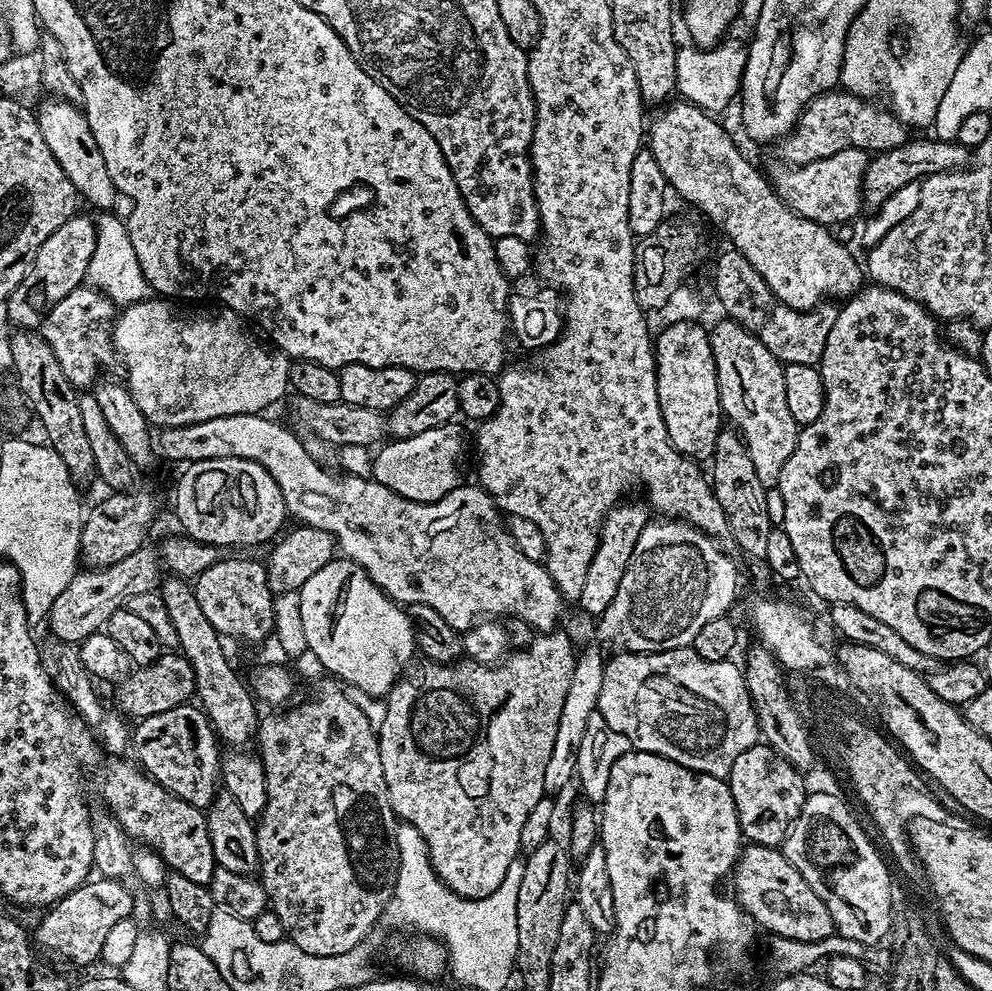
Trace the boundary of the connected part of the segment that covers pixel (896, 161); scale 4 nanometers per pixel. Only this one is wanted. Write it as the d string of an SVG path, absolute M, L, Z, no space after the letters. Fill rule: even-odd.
M909 139L908 143L898 146L889 152L873 155L868 162L868 169L864 175L864 199L869 209L875 210L884 204L894 190L907 184L917 183L925 176L933 176L939 172L958 172L970 164L970 149L955 140L929 140Z

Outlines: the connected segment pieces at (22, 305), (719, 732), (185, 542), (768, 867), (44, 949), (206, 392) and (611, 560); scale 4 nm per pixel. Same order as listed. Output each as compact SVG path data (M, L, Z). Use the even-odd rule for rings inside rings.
M77 214L71 216L62 226L58 226L58 230L54 230L54 234L50 234L50 238L42 242L42 246L36 252L36 261L7 298L8 320L13 324L13 329L39 329L44 315L55 304L62 302L62 298L66 298L70 290L85 283L95 241L95 219L91 215L88 217Z
M690 646L666 650L665 652L621 651L616 655L620 656L614 657L613 660L611 657L611 659L605 663L602 690L598 694L596 707L599 716L608 723L610 730L618 730L618 734L626 734L626 738L630 738L630 742L635 751L653 752L662 758L670 758L674 762L678 762L682 766L686 766L695 772L726 778L730 774L730 770L734 766L734 761L738 758L738 754L750 750L750 746L754 746L761 739L760 723L756 721L756 711L754 710L752 699L748 693L748 687L744 681L741 665L732 664L733 661L731 659L723 660L722 662L706 662L706 658L698 658L698 654Z
M184 534L172 536L154 546L146 544L134 554L116 562L113 566L77 571L68 586L54 600L46 617L55 639L65 644L79 644L90 634L101 631L108 623L110 614L120 608L127 597L153 591L162 578L162 564L171 575L194 580L204 573L216 560L221 559L219 547L203 544Z
M749 843L741 851L730 881L736 887L734 899L753 922L760 924L772 936L794 938L802 942L818 942L833 935L832 919L826 902L794 870L779 847L767 848Z
M103 878L85 880L43 913L45 916L41 918L36 932L34 928L37 957L57 970L68 970L71 964L97 963L114 922L122 922L131 917L132 895L120 881Z
M164 298L139 300L127 305L110 328L115 355L124 359L124 368L128 371L127 390L134 402L138 402L138 410L142 410L149 425L161 430L202 423L210 418L263 413L271 404L289 395L289 356L279 350L271 356L254 337L248 336L245 321L236 313L225 311L224 316L211 320L208 316L187 316L175 307L179 308Z
M621 503L608 513L604 519L604 530L600 533L600 545L590 562L590 570L586 573L586 582L582 585L582 594L578 601L593 618L603 616L606 606L614 602L614 594L618 594L618 585L622 582L622 574L626 574L626 566L630 566L630 558L634 554L634 546L640 533L650 523L650 512L643 503Z

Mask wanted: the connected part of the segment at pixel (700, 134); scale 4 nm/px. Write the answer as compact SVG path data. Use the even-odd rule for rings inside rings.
M677 102L669 103L667 107L663 109L665 112L662 113L653 124L651 121L650 127L646 132L647 147L652 150L654 158L658 160L658 165L662 168L662 174L665 175L667 180L667 187L671 189L673 193L676 191L686 203L697 204L697 206L716 223L724 223L724 232L728 235L729 242L732 243L729 245L731 245L735 251L741 252L746 258L746 262L750 262L750 266L754 266L754 270L758 270L758 274L762 274L766 286L770 286L770 290L780 301L799 312L811 312L813 308L828 302L824 300L837 300L837 302L843 302L855 296L861 288L865 287L866 272L862 267L861 261L859 264L859 262L852 257L851 250L848 249L846 245L839 244L839 242L828 233L831 231L829 231L825 225L814 222L810 218L802 218L799 214L792 211L791 208L787 208L780 196L777 195L775 187L770 183L769 177L767 180L767 178L764 177L742 153L740 153L739 146L728 137L727 130L716 121L719 119L717 119L715 115L704 112L697 104L690 104L687 102L679 102L680 104L676 103Z

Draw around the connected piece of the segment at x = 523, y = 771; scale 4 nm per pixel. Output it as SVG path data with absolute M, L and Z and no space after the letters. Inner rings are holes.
M553 630L533 635L528 648L521 652L509 651L504 659L493 664L479 664L467 658L461 658L451 664L419 662L413 668L405 667L402 675L386 693L386 718L378 726L380 753L382 754L382 774L386 778L386 790L390 794L390 806L396 811L403 823L409 824L422 834L428 847L428 857L436 877L451 892L465 896L468 900L481 900L494 892L506 878L512 864L517 863L521 855L520 839L522 825L530 815L530 810L545 799L543 782L546 779L546 762L550 762L550 753L554 751L554 738L558 735L558 718L562 718L562 706L566 703L566 693L574 678L574 666L578 655L572 649L572 640L561 630Z

